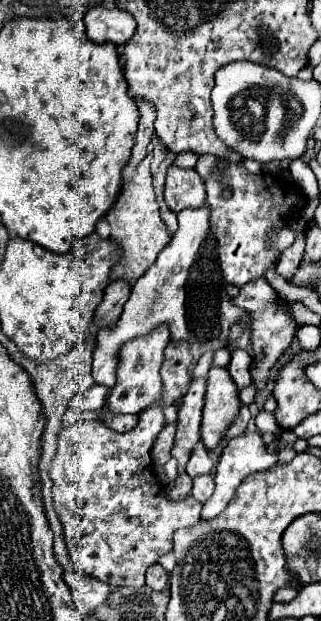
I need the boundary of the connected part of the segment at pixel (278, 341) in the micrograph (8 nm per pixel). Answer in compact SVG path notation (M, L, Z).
M256 279L256 281L250 281L248 285L242 285L238 295L232 299L234 305L242 307L252 317L254 363L252 363L250 371L252 371L252 381L258 391L268 381L268 369L278 361L282 351L286 351L286 347L290 345L292 335L294 335L294 327L296 327L296 321L284 309L276 307L276 297L278 297L278 293L268 283L264 283L264 279Z

